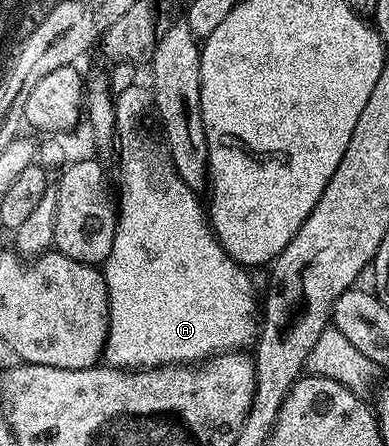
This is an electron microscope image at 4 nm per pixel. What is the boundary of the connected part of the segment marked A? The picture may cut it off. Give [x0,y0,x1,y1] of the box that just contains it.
[104,85,260,369]

